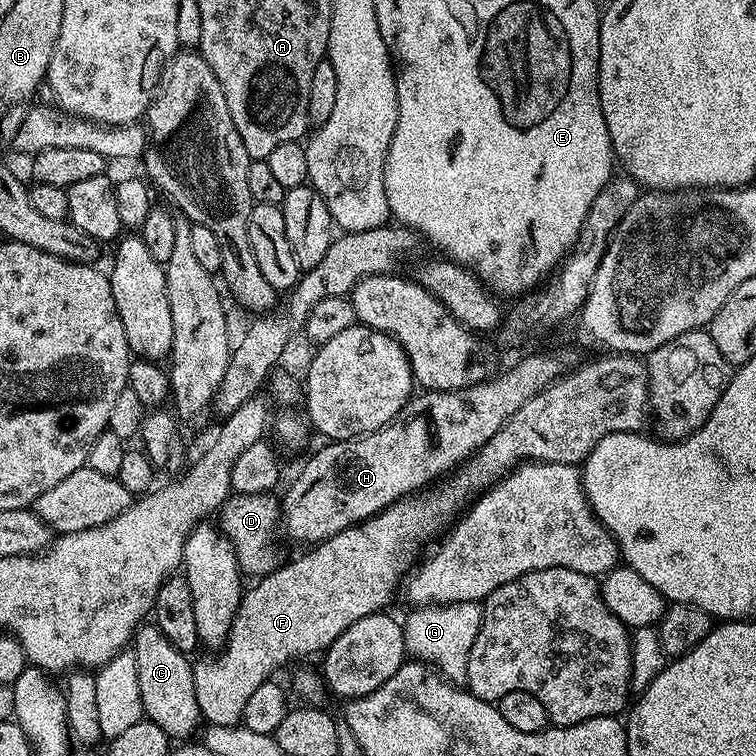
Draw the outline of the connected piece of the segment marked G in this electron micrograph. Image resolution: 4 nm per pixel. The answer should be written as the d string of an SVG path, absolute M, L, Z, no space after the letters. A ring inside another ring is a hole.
M471 600L457 604L416 606L411 611L408 621L405 619L402 624L407 655L421 662L431 662L437 672L450 674L453 681L466 681L470 646L474 646L474 638L478 638L478 630L482 626L483 607L477 601Z

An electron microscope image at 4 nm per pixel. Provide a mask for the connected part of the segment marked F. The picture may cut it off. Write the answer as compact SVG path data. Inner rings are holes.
M604 354L601 360L592 360L581 363L579 366L572 369L567 376L561 376L559 380L555 380L548 388L543 388L541 392L534 398L530 398L530 402L526 402L526 406L522 406L522 410L518 410L518 414L514 414L510 418L510 422L506 422L506 426L502 426L502 430L498 430L498 434L494 434L494 438L490 438L490 442L486 442L484 447L479 452L475 453L471 458L464 461L459 468L451 473L450 478L443 481L441 488L433 487L431 490L421 491L419 494L413 494L403 500L398 500L391 504L386 510L382 510L376 516L371 516L370 519L362 521L360 524L350 526L346 530L342 530L338 534L334 534L328 540L322 543L309 547L301 554L297 560L281 563L280 567L269 572L266 576L261 576L255 581L256 584L252 589L245 591L240 598L240 608L236 612L234 622L230 626L230 634L228 641L224 643L222 650L215 654L208 654L205 660L196 660L192 665L192 673L194 674L194 694L198 698L198 710L201 717L208 724L217 724L218 726L234 726L240 724L244 719L244 711L246 710L246 702L250 702L250 694L254 694L254 690L258 690L258 686L262 686L266 680L271 680L277 674L283 664L291 662L295 656L308 656L311 652L317 654L323 653L337 638L350 626L354 626L354 622L358 622L358 618L366 618L375 612L385 611L389 606L388 603L392 600L392 595L397 595L398 589L401 587L402 581L405 579L406 573L413 567L414 561L417 559L416 551L420 548L420 540L428 540L431 536L439 537L445 531L445 528L456 518L461 515L462 509L475 497L477 494L492 487L496 481L508 475L517 464L521 462L539 462L542 464L575 464L579 465L588 455L590 450L594 450L594 446L598 446L598 442L602 442L602 438L606 438L606 434L614 434L615 432L640 432L643 429L644 419L647 421L650 416L648 407L648 369L643 363L640 364L635 355L632 354Z

